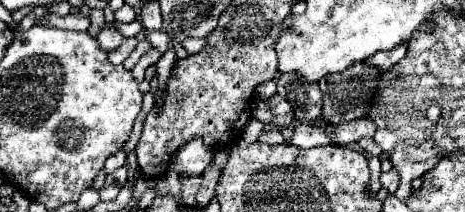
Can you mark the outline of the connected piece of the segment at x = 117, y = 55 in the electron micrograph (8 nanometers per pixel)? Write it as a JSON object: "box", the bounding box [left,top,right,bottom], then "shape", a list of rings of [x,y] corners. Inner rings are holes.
{"box":[108,39,138,65],"shape":[[[126,39],[126,43],[122,43],[118,49],[114,49],[114,51],[108,55],[108,59],[110,59],[114,65],[122,65],[124,59],[136,49],[136,45],[138,45],[136,39]]]}

